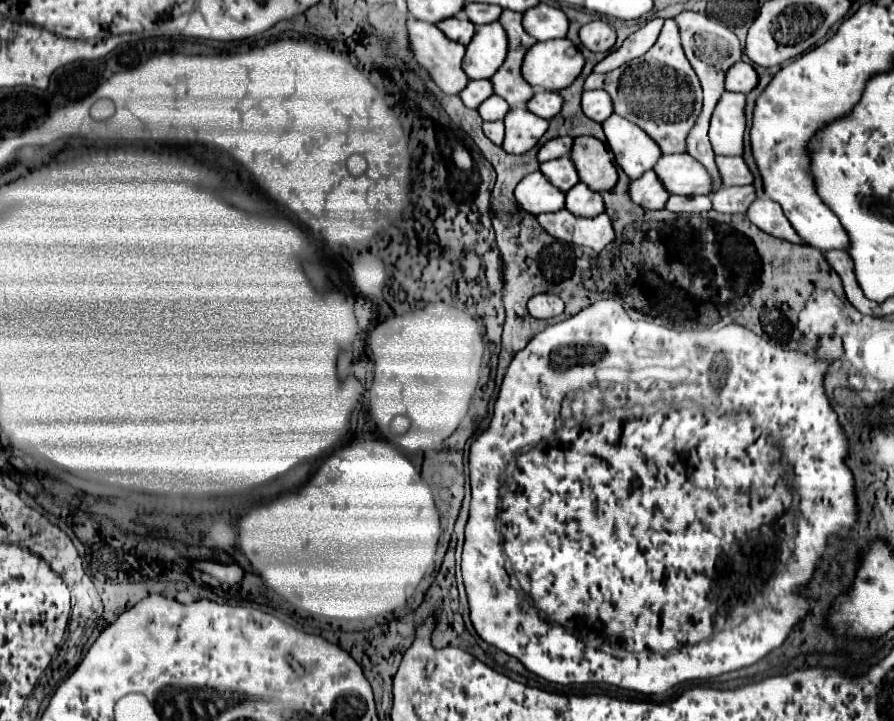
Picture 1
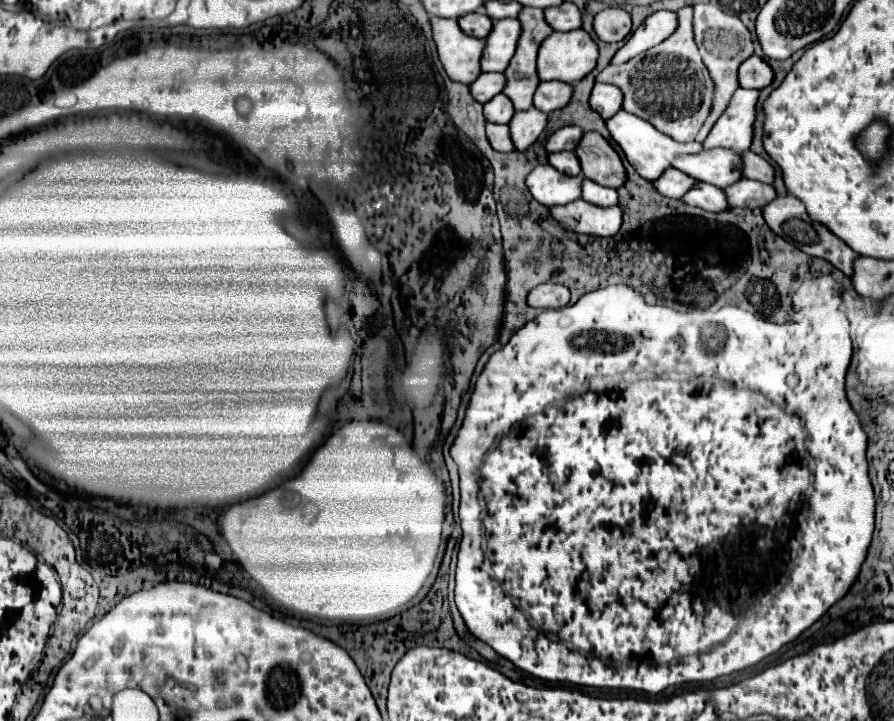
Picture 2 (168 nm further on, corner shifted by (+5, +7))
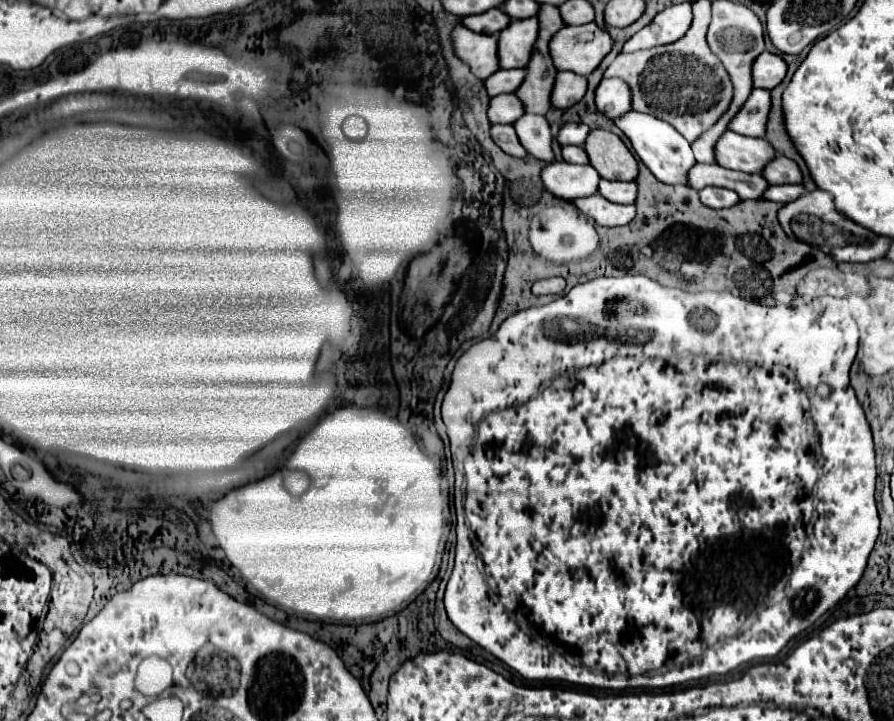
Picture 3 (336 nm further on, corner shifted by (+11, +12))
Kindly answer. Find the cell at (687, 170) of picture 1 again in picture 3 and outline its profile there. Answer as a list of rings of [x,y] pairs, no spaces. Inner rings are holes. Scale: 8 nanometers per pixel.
[[[725,131],[715,147],[715,155],[717,163],[725,169],[759,173],[765,169],[765,163],[769,163],[769,159],[777,157],[777,151],[763,137],[745,137],[733,131]]]

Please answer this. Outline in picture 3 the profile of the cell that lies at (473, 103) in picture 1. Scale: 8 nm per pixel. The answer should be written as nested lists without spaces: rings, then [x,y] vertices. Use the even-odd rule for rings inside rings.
[[[499,69],[493,77],[485,81],[485,87],[491,97],[501,95],[501,93],[515,93],[517,87],[525,81],[525,71],[523,69]]]

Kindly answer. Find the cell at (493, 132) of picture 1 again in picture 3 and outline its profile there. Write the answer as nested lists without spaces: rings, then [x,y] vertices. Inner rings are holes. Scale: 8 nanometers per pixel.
[[[493,125],[493,127],[491,127],[491,137],[495,139],[495,143],[497,143],[507,155],[513,155],[513,157],[525,157],[525,155],[529,155],[529,153],[521,147],[513,125]]]

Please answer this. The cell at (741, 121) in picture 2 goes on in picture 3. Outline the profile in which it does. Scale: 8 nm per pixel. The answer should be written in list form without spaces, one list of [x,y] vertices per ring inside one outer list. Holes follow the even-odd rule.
[[[753,89],[743,109],[733,117],[729,129],[739,135],[763,137],[771,111],[771,93],[767,89]]]

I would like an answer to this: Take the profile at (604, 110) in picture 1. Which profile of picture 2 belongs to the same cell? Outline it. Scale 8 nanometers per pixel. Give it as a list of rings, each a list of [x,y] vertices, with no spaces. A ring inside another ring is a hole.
[[[595,84],[591,90],[591,98],[589,98],[589,106],[601,116],[601,118],[611,118],[623,102],[623,94],[617,86],[611,84]]]

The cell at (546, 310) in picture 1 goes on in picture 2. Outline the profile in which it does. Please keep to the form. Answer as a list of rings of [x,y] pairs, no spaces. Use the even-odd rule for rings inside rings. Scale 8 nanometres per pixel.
[[[551,282],[535,286],[527,296],[527,304],[541,310],[563,308],[567,306],[567,302],[569,302],[569,290],[561,284],[551,284]]]

